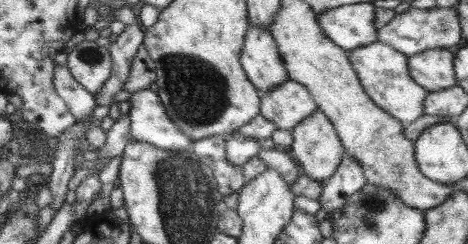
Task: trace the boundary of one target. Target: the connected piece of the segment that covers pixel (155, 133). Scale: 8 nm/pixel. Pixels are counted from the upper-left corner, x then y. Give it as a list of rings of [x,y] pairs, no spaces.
[[[145,89],[136,93],[133,93],[130,100],[132,104],[130,115],[132,120],[131,128],[134,134],[134,140],[137,142],[147,142],[147,144],[153,144],[157,148],[163,148],[163,150],[189,151],[194,144],[193,139],[189,138],[187,134],[183,133],[179,129],[179,125],[173,121],[165,103],[158,92],[154,92],[150,89]]]

